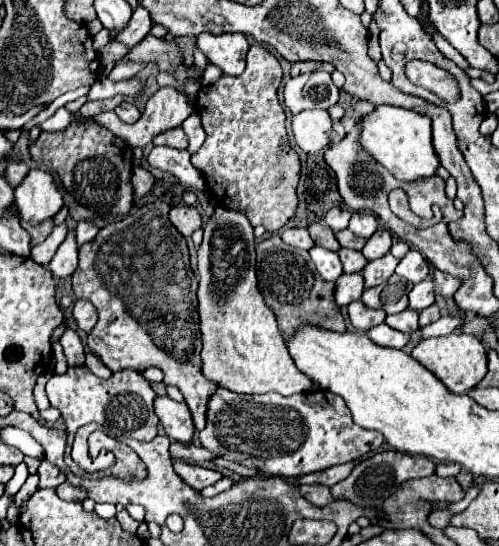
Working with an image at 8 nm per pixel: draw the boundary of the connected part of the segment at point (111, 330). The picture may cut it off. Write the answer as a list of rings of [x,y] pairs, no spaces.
[[[162,201],[146,203],[140,209],[136,209],[132,215],[124,217],[122,221],[114,221],[98,231],[98,237],[86,245],[82,245],[80,251],[80,263],[78,269],[72,275],[72,287],[74,295],[78,299],[88,299],[94,303],[98,311],[98,323],[88,333],[88,347],[92,349],[98,359],[108,365],[112,371],[120,369],[134,369],[144,371],[152,365],[160,367],[164,371],[164,383],[176,385],[184,401],[192,413],[194,429],[200,431],[206,423],[206,401],[210,393],[218,385],[208,381],[198,365],[202,339],[198,329],[198,301],[196,301],[196,289],[198,279],[194,277],[190,269],[190,257],[186,239],[172,227],[168,219],[170,205]]]

